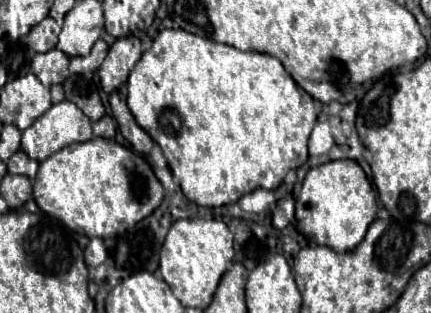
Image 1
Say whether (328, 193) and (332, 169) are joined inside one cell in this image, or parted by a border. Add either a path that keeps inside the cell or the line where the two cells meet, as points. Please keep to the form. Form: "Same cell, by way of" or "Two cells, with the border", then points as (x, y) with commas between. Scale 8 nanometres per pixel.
Same cell, by way of (338, 191)

